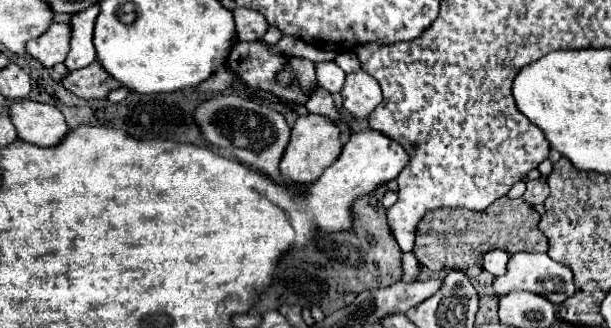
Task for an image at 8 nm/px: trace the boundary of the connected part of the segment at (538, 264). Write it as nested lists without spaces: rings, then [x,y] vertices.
[[[518,252],[518,254],[510,256],[506,274],[494,278],[492,288],[498,296],[508,294],[512,290],[528,290],[528,292],[546,296],[546,300],[550,300],[552,304],[562,304],[568,296],[574,294],[572,270],[566,268],[564,264],[552,260],[548,254],[532,254],[532,252]]]

